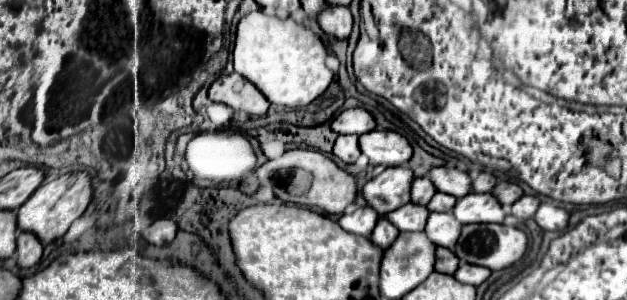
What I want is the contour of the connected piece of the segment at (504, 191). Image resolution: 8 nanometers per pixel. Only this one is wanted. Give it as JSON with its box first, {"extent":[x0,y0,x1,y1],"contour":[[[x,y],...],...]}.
{"extent":[492,182,524,212],"contour":[[[500,182],[500,184],[492,190],[492,194],[500,200],[500,204],[504,206],[504,210],[508,212],[510,206],[512,206],[524,192],[522,192],[522,188],[520,188],[518,184],[512,184],[512,182]]]}

